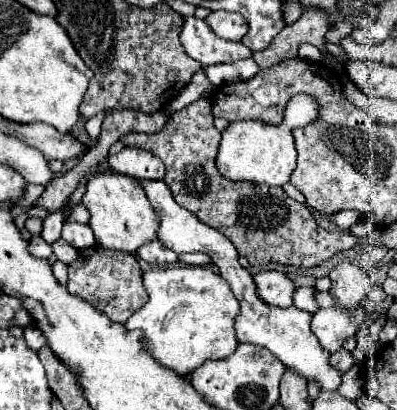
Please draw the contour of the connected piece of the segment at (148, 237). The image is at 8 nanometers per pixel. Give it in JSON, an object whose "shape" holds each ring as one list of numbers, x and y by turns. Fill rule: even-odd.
{"shape":[[96,173,86,187,86,195,82,203,90,211,90,229,94,231,96,243,106,249,120,249,126,253,134,253,142,243,156,239,158,231,158,215,146,195,142,191,142,183,136,177,122,173]]}

